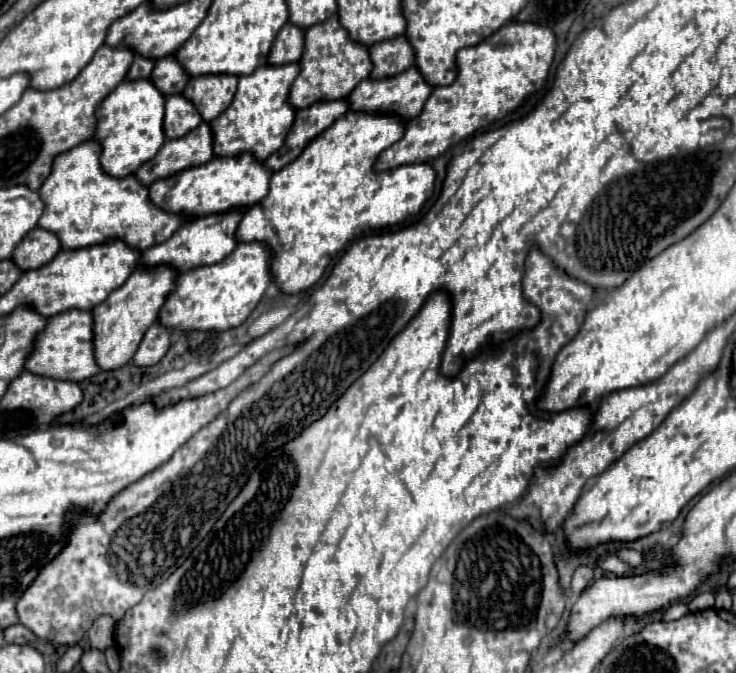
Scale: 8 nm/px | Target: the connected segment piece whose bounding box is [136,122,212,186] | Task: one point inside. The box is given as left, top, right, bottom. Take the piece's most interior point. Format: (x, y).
(195, 148)

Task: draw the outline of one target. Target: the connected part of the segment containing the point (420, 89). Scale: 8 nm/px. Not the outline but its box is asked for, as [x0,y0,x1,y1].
[348,66,432,122]

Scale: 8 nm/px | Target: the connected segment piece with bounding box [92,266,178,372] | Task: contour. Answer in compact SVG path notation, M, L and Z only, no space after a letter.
M166 266L152 270L136 268L136 272L104 300L104 304L92 308L92 320L96 324L96 340L92 340L92 344L96 344L96 364L100 364L100 370L118 370L132 360L144 332L156 322L166 296L174 290L176 278L176 270Z

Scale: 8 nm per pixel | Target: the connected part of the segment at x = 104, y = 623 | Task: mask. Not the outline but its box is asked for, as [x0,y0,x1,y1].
[88,616,116,650]

